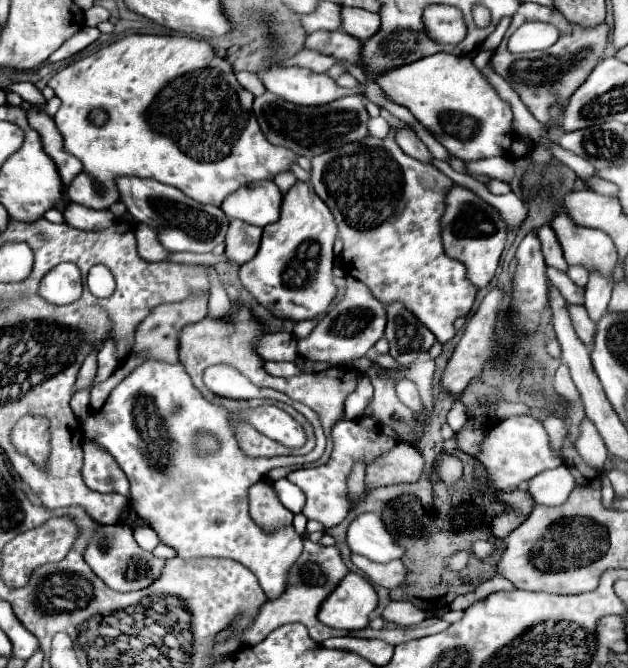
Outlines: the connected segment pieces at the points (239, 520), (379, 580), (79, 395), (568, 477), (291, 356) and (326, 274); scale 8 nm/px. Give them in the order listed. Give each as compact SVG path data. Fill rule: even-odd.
M146 359L126 379L122 379L122 383L112 389L104 407L96 415L90 415L82 427L86 439L92 439L98 445L106 447L106 451L120 463L130 481L130 503L134 511L150 523L162 543L174 547L178 551L178 557L182 559L228 557L244 563L244 567L248 567L258 577L258 583L264 589L266 597L276 599L286 587L286 571L290 569L290 563L294 563L294 559L298 559L298 555L302 553L304 539L294 531L294 527L282 527L268 533L250 517L248 487L266 477L266 473L272 469L272 461L264 457L248 457L242 451L234 429L234 423L242 421L286 447L302 447L306 441L302 425L296 423L286 411L274 405L260 405L234 413L222 405L210 403L194 387L182 363L164 363L156 359ZM152 429L158 431L158 439L154 443ZM196 431L212 431L218 435L222 447L214 457L192 457L192 439Z
M352 553L350 559L376 585L382 585L386 589L392 589L392 587L398 587L404 581L406 567L398 559L396 561L390 561L390 563L376 563L376 561L370 561L370 559L366 559L366 557L358 555L358 553Z
M84 389L84 391L76 391L72 395L72 401L70 401L70 407L74 411L74 415L84 421L88 415L90 415L90 405L88 405L88 391L90 389Z
M566 465L542 471L528 481L528 491L538 505L562 505L574 487L576 479Z
M272 333L262 335L256 343L256 353L264 361L268 359L284 359L294 361L296 359L296 337L292 333Z
M298 181L284 195L280 219L276 223L270 223L264 227L262 243L260 243L260 249L254 255L254 259L250 259L248 263L244 263L240 267L238 275L240 275L242 285L274 317L300 321L300 319L316 319L316 317L324 315L330 309L330 305L334 303L334 297L338 291L338 287L334 285L334 273L332 273L332 269L334 269L332 245L336 239L336 233L338 233L338 227L334 223L334 217L330 215L330 209L326 207L326 203L322 203L322 199L318 199L312 185Z

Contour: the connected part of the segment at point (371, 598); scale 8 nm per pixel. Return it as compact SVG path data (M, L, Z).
M348 573L320 605L318 619L336 629L356 631L368 625L368 615L376 609L378 595L360 575Z

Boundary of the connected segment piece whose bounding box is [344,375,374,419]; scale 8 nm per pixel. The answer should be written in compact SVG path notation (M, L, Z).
M362 375L362 377L358 379L356 391L350 393L348 399L346 399L344 419L356 419L356 417L360 417L360 415L366 411L364 407L368 407L370 401L372 401L372 393L374 393L374 391L372 391L370 379L368 379L366 375Z

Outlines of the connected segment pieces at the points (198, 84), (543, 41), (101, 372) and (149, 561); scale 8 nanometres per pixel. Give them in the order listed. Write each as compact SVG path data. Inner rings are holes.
M128 35L58 71L48 85L62 101L54 115L54 123L64 137L66 151L72 151L84 165L82 173L74 177L66 193L70 201L90 209L108 209L118 201L118 191L114 187L116 175L152 177L160 183L174 185L198 203L220 205L232 191L254 181L274 179L278 173L290 171L296 161L294 151L272 145L262 135L252 111L254 95L240 87L232 65L218 57L202 39ZM96 107L106 109L108 113L108 121L102 127L88 121L88 113Z
M532 21L532 23L524 23L520 27L520 42L508 42L508 49L512 53L542 51L542 49L552 47L556 43L556 39L558 39L558 31L552 25Z
M112 337L106 339L106 343L102 345L102 349L98 353L98 375L96 375L94 385L100 383L100 381L104 381L104 379L108 379L114 373L114 369L118 367L118 359L116 359L114 347L116 345L114 345L114 339Z
M118 523L118 525L108 525L108 527L102 525L98 529L96 537L88 545L88 565L108 587L112 587L118 593L128 593L128 591L150 587L150 583L160 579L166 559L154 557L148 551L142 551L138 543L134 541L132 529L126 523Z

